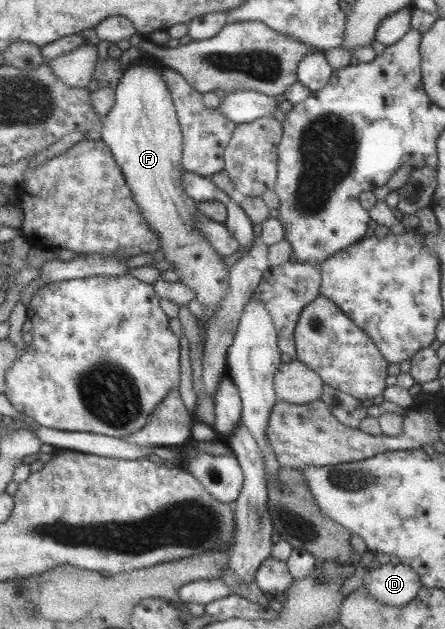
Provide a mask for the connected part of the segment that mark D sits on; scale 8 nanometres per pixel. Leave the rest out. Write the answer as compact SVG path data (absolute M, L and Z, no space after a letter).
M380 564L376 569L368 569L363 576L362 586L376 601L384 605L403 606L409 602L422 587L418 574L407 564Z

